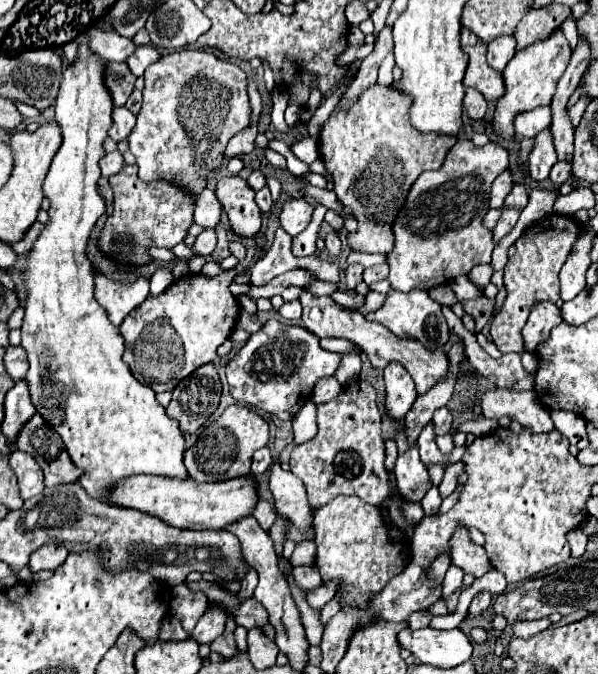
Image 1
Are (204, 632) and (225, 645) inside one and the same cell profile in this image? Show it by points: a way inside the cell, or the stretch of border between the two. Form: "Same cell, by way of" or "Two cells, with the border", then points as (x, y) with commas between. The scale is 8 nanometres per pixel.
Two cells, with the border (209, 644), (213, 643), (213, 641), (215, 641), (218, 637), (221, 637), (221, 635), (223, 635), (226, 628), (226, 622), (229, 613)

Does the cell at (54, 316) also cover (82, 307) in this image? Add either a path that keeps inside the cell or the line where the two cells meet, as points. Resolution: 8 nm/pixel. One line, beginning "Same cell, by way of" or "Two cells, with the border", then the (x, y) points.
Same cell, by way of (68, 315)

